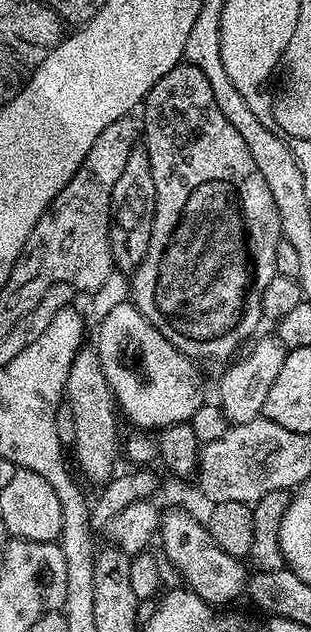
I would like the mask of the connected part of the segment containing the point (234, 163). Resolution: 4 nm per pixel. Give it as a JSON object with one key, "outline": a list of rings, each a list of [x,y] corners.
{"outline":[[[180,63],[173,67],[173,71],[169,71],[169,75],[161,75],[161,79],[157,79],[157,83],[147,92],[147,98],[143,100],[141,106],[142,113],[141,145],[142,148],[147,150],[147,154],[149,155],[149,167],[153,167],[153,187],[157,187],[157,207],[155,208],[155,218],[153,219],[153,235],[149,235],[149,249],[145,255],[145,259],[141,259],[141,263],[129,277],[131,282],[130,300],[139,308],[141,315],[145,315],[145,319],[149,319],[149,323],[153,323],[153,327],[157,327],[157,331],[161,331],[161,335],[165,335],[165,339],[169,339],[169,343],[173,343],[173,347],[177,347],[177,351],[184,353],[190,361],[196,363],[208,361],[211,365],[217,364],[218,361],[223,361],[222,363],[230,362],[240,352],[239,344],[258,327],[259,321],[261,322],[261,318],[263,317],[263,312],[261,311],[261,295],[265,291],[265,287],[269,287],[269,279],[273,279],[277,275],[275,272],[277,243],[283,236],[281,219],[277,215],[277,203],[273,203],[273,195],[269,191],[269,183],[265,183],[265,178],[261,175],[261,170],[258,169],[257,162],[254,161],[252,153],[249,152],[249,146],[245,144],[245,139],[241,139],[237,127],[233,127],[233,123],[229,123],[229,119],[225,119],[225,115],[221,115],[221,107],[217,107],[217,99],[213,99],[213,90],[209,88],[209,79],[205,79],[205,75],[200,69],[186,63]]]}

